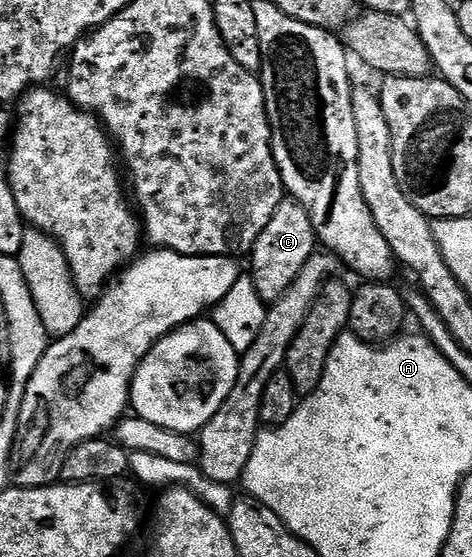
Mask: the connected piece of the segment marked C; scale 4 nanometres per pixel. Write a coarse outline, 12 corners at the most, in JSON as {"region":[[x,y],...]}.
{"region":[[282,199],[247,260],[262,301],[311,263],[319,235],[306,209]]}

